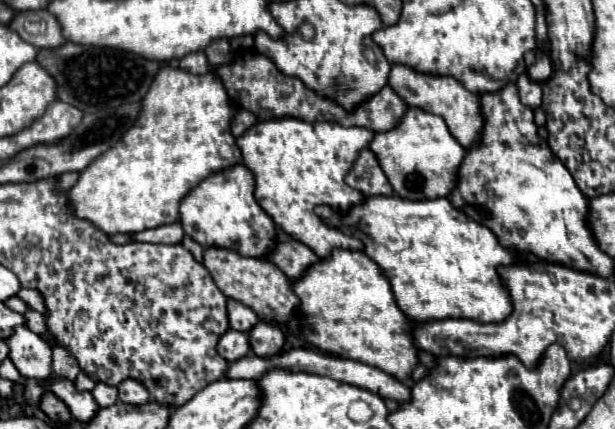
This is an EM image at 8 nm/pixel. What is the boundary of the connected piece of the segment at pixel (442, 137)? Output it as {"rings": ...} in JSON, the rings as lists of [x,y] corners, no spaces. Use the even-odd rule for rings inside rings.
{"rings":[[[409,108],[405,118],[393,130],[375,134],[371,150],[377,154],[395,194],[407,200],[433,200],[449,196],[457,186],[459,166],[467,154],[467,150],[459,146],[455,136],[449,132],[445,120],[421,108]]]}

